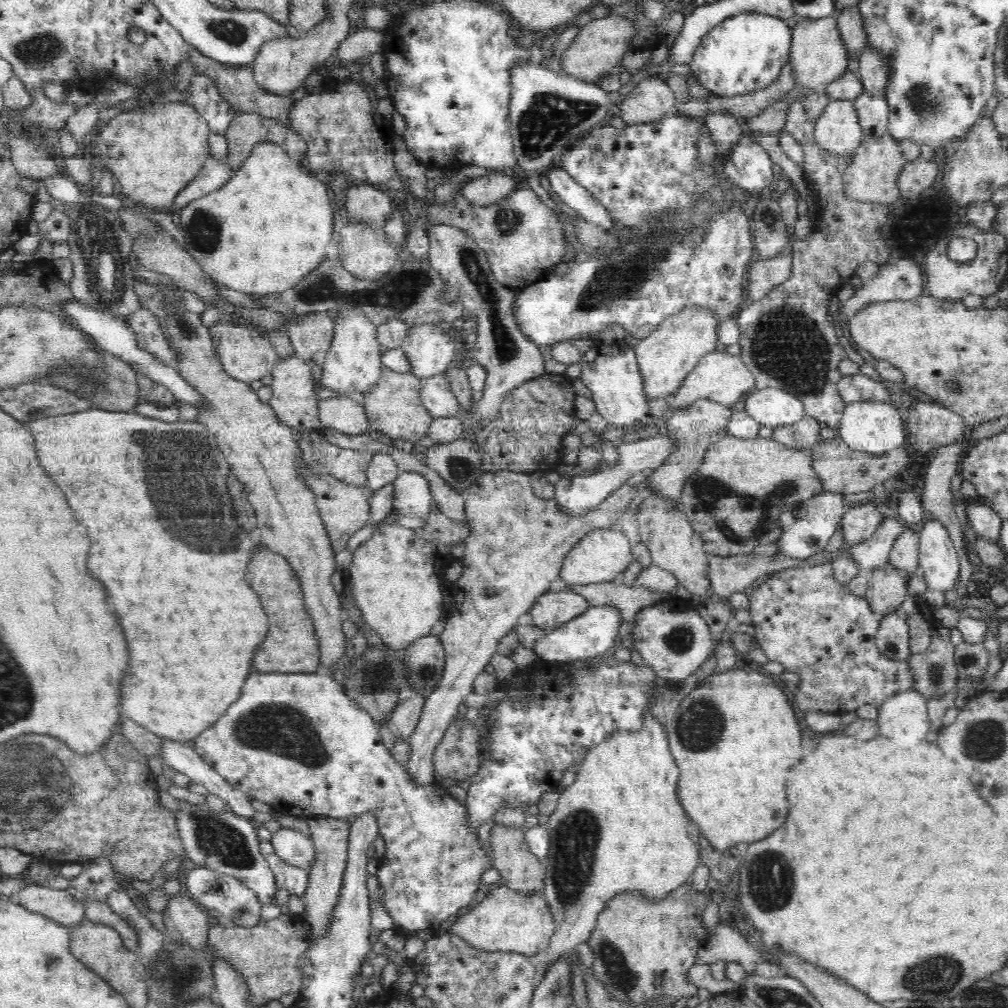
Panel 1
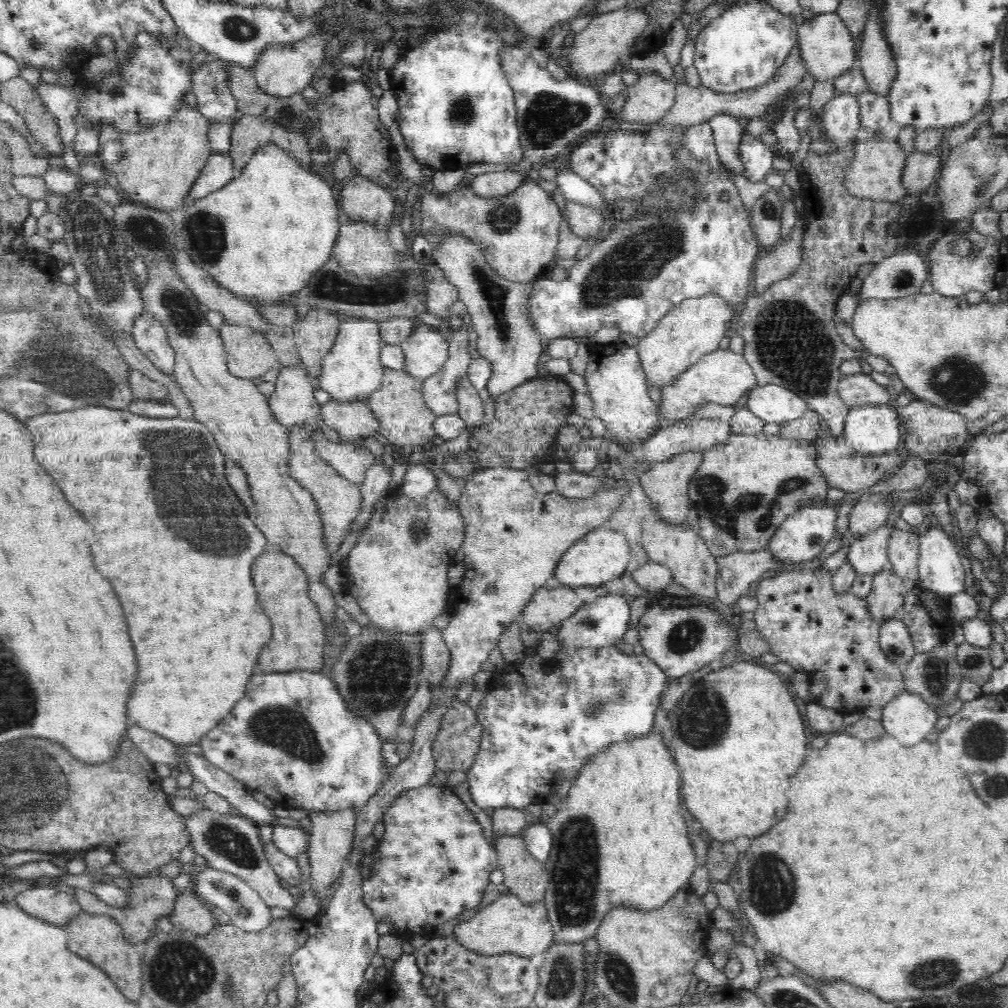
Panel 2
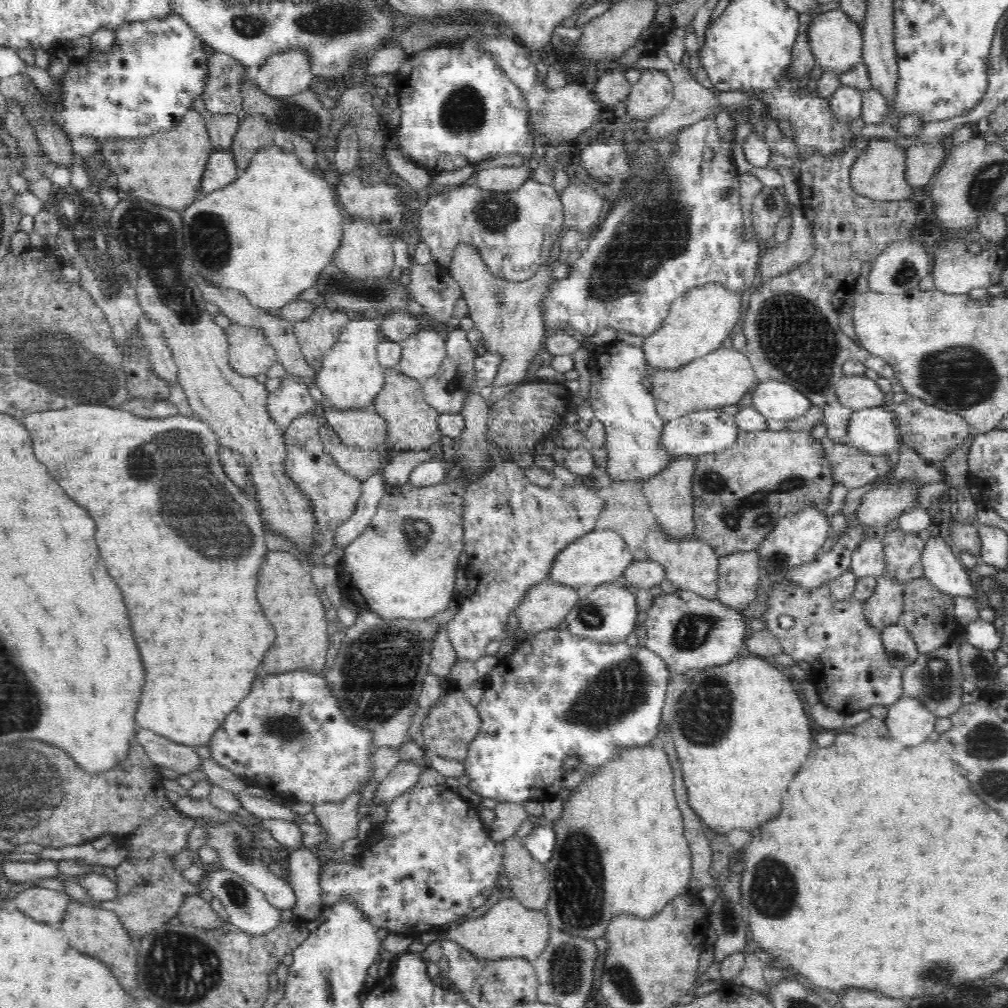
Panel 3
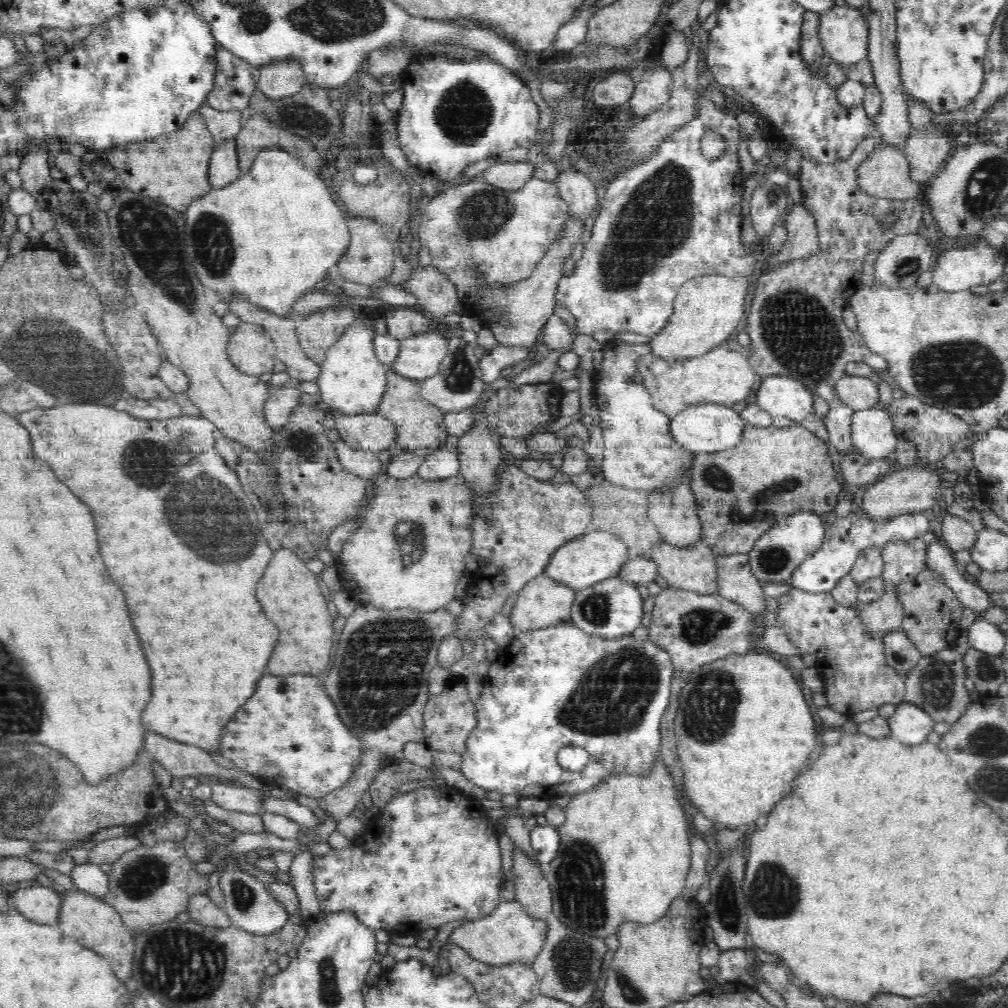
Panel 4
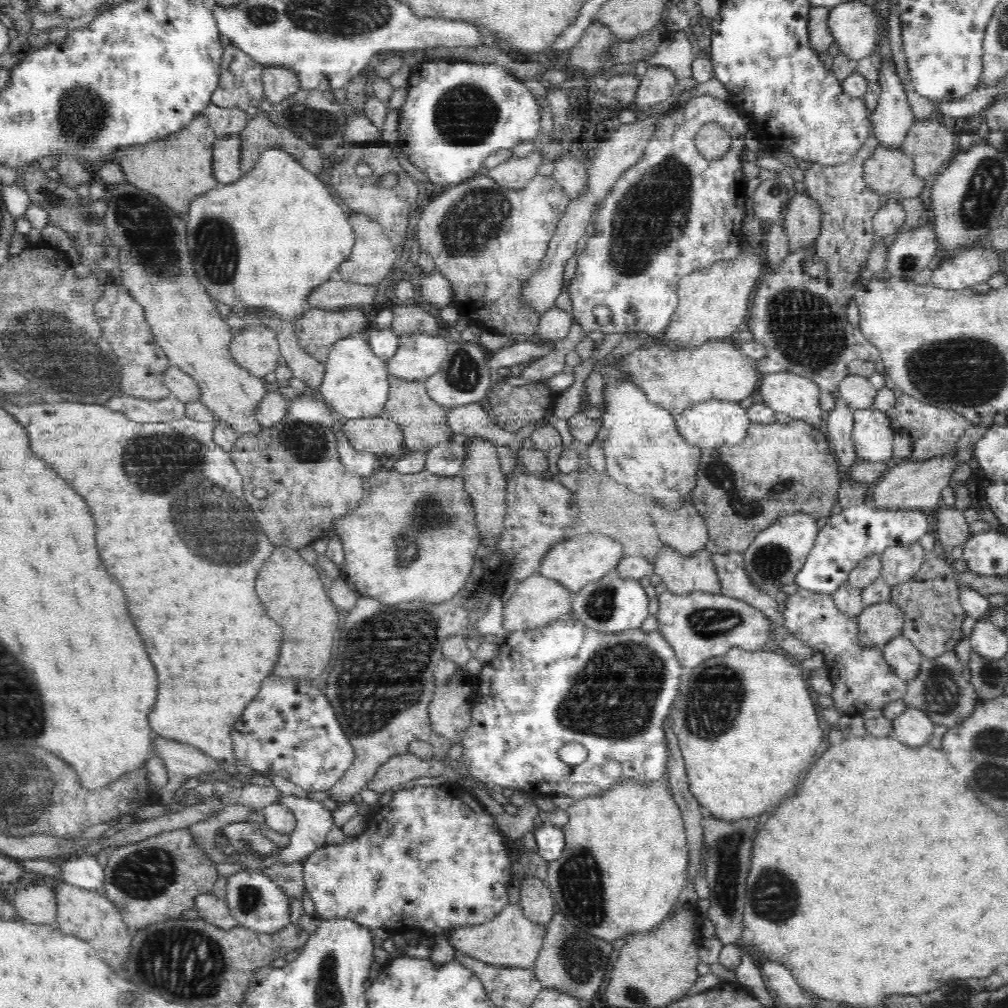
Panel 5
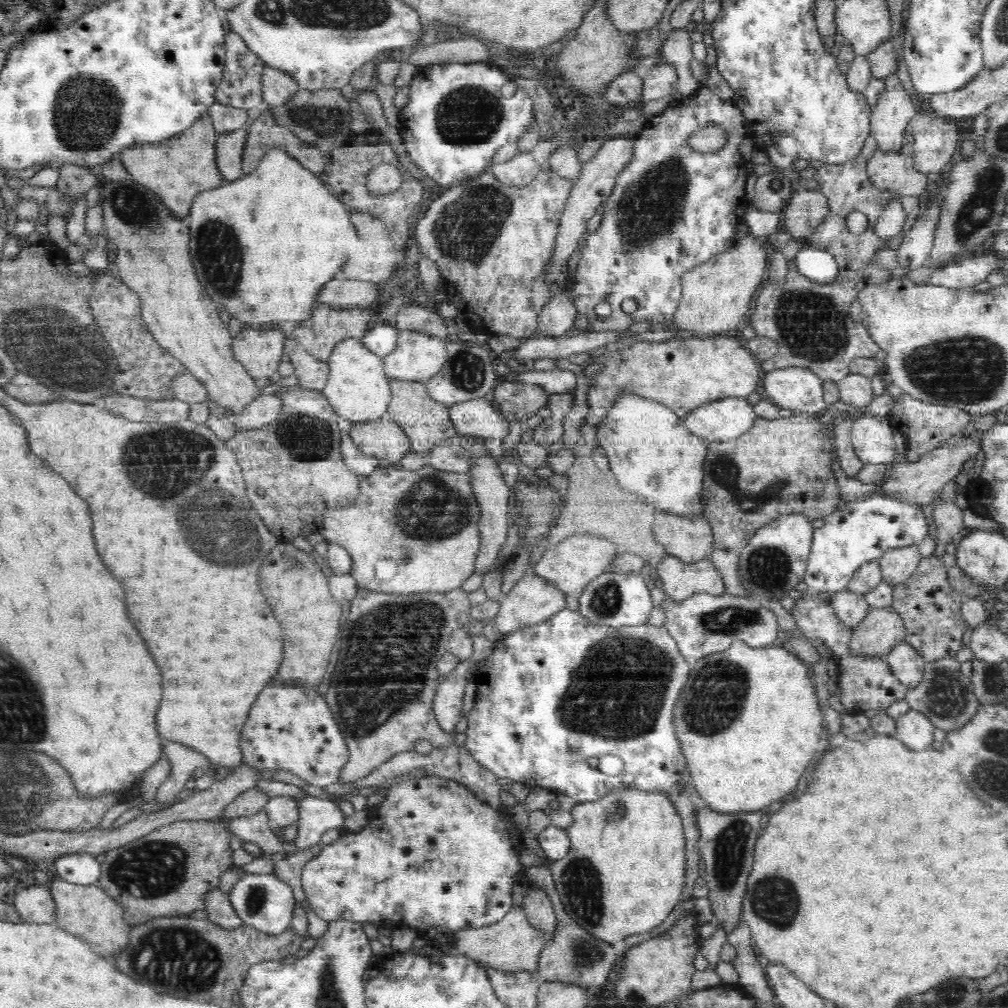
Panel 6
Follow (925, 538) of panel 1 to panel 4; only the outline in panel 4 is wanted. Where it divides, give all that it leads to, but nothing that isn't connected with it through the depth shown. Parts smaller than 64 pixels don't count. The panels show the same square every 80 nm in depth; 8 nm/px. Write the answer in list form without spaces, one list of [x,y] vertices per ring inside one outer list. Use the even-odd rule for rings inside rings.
[[[935,540],[927,546],[925,559],[927,568],[933,569],[933,572],[941,576],[941,580],[949,585],[964,607],[981,614],[989,608],[988,592],[969,578],[942,540]]]

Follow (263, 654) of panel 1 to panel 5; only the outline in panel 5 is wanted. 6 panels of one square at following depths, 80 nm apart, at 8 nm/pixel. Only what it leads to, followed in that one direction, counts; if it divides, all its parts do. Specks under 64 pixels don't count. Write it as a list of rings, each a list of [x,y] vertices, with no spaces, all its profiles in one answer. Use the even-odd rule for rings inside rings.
[[[286,546],[275,547],[262,568],[262,576],[258,576],[256,588],[258,598],[270,612],[274,612],[270,616],[278,620],[283,631],[278,668],[274,668],[272,674],[278,678],[292,679],[320,676],[330,664],[340,616],[320,581],[318,571],[306,563],[297,550]]]

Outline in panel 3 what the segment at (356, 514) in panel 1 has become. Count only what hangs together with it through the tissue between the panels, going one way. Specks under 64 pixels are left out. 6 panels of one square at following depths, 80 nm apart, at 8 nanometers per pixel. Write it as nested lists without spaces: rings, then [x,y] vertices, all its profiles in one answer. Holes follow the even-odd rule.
[[[301,414],[286,426],[283,433],[283,444],[286,450],[286,457],[283,458],[283,474],[286,475],[287,480],[291,480],[291,484],[297,488],[297,492],[302,494],[309,504],[315,524],[311,532],[313,547],[306,553],[306,551],[298,549],[298,545],[292,537],[277,531],[270,531],[270,529],[265,530],[266,545],[270,551],[291,552],[308,567],[321,565],[322,557],[335,549],[336,530],[340,524],[344,524],[355,513],[358,499],[361,498],[361,484],[363,483],[357,477],[344,472],[337,465],[333,457],[329,455],[328,449],[324,447],[319,430],[320,426],[314,420],[314,416]]]

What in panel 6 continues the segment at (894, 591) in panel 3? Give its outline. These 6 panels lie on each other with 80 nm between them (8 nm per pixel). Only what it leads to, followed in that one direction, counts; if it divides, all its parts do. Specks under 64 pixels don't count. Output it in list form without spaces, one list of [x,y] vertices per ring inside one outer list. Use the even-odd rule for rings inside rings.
[[[872,609],[860,624],[852,630],[850,654],[862,655],[863,659],[883,659],[901,642],[906,640],[906,628],[901,617],[890,609]]]

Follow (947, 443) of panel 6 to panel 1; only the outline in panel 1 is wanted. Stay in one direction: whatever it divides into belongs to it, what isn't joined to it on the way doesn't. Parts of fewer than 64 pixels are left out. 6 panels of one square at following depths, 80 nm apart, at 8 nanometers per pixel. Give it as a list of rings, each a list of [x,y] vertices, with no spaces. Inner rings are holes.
[[[862,503],[862,506],[853,508],[850,512],[844,513],[841,520],[842,536],[846,548],[860,544],[868,540],[877,530],[877,526],[884,520],[880,512],[872,504]]]

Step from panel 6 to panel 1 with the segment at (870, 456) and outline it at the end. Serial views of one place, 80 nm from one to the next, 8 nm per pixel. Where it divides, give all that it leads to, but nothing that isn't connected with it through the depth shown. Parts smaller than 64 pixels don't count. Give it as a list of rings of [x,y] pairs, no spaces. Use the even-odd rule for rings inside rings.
[[[890,401],[882,403],[852,403],[847,404],[843,412],[838,436],[852,450],[867,452],[871,455],[881,455],[897,448],[906,447],[906,429],[894,404]]]

